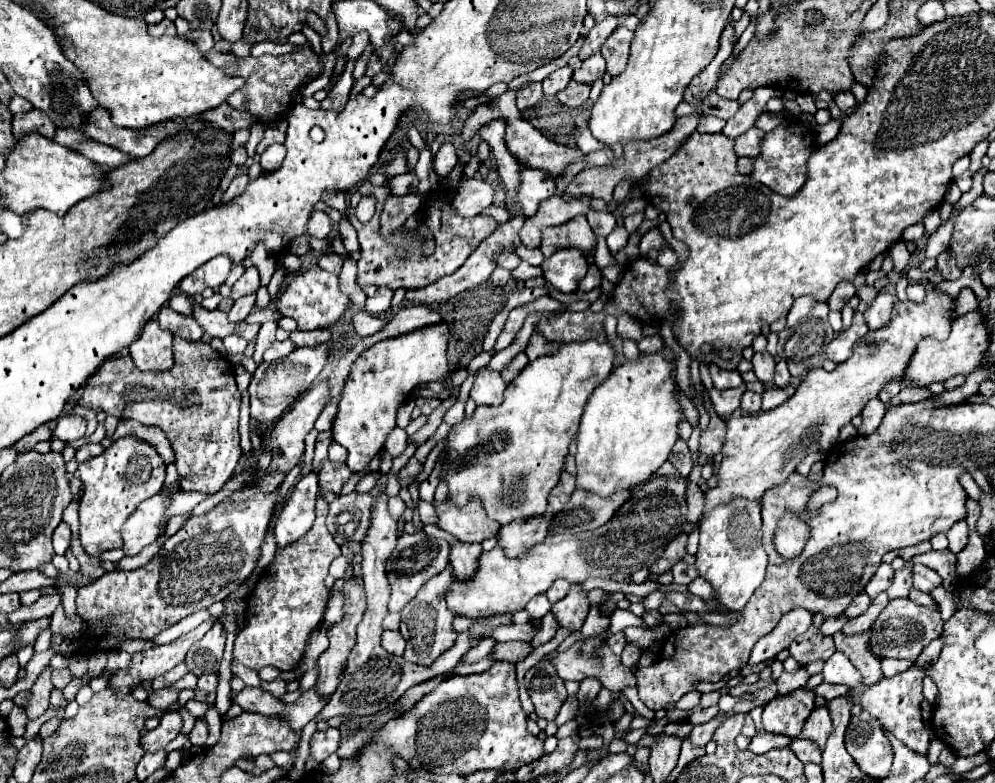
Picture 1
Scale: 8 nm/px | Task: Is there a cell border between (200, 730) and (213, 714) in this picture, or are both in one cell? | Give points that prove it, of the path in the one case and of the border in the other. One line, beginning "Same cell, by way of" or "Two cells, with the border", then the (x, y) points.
Two cells, with the border (204, 717), (207, 721), (207, 725), (209, 726), (209, 735), (205, 746)

